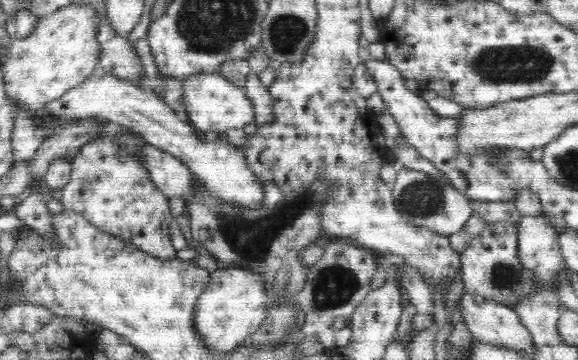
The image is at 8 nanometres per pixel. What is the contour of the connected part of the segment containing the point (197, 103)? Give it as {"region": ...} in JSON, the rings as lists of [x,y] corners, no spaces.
{"region":[[[218,71],[192,75],[184,81],[184,118],[187,119],[197,131],[203,134],[207,131],[216,131],[223,135],[227,129],[243,128],[255,120],[255,106],[246,95],[242,83],[233,83]]]}

